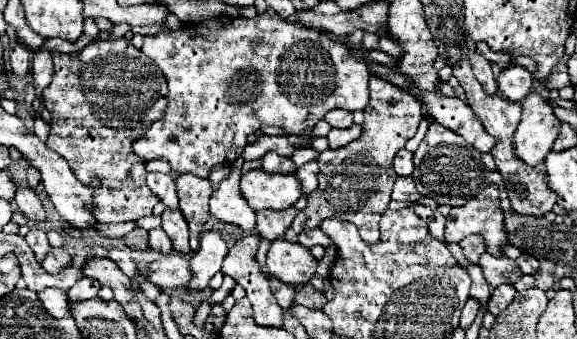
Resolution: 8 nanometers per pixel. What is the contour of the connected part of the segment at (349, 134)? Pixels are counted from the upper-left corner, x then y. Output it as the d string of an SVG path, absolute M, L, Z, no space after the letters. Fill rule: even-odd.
M352 125L352 127L346 127L346 129L332 129L332 131L328 133L330 149L338 149L338 147L348 145L350 141L358 139L360 133L362 133L362 127L360 127L360 125Z

